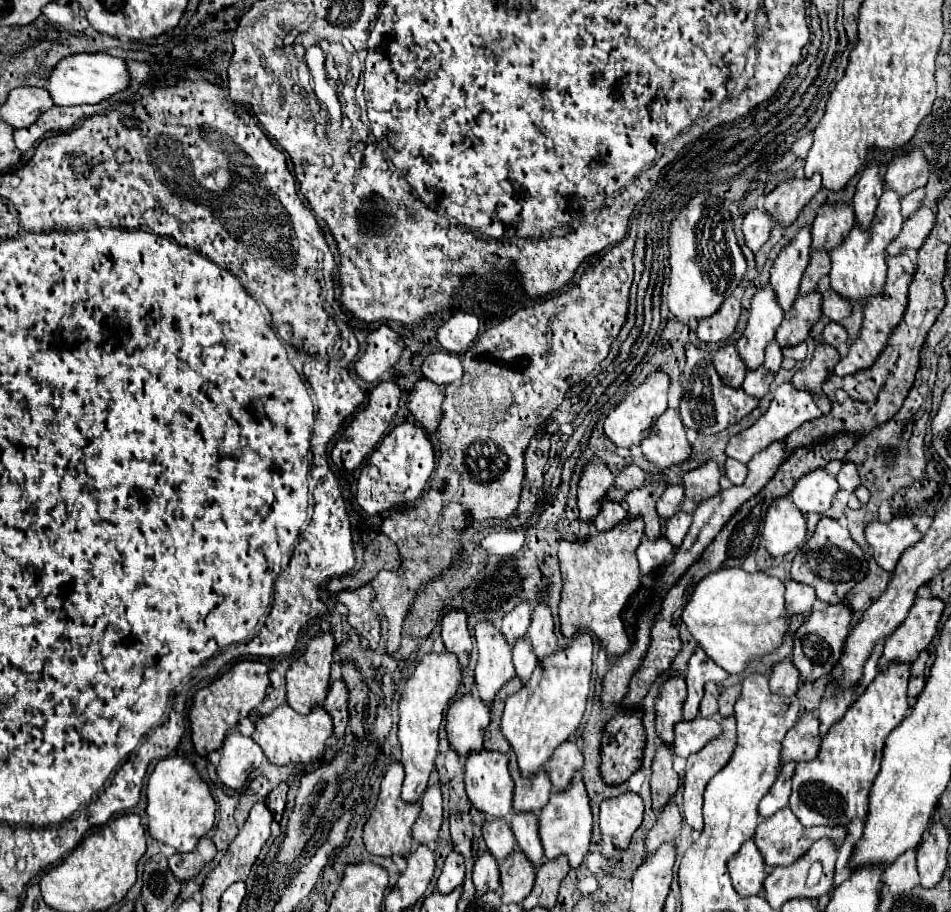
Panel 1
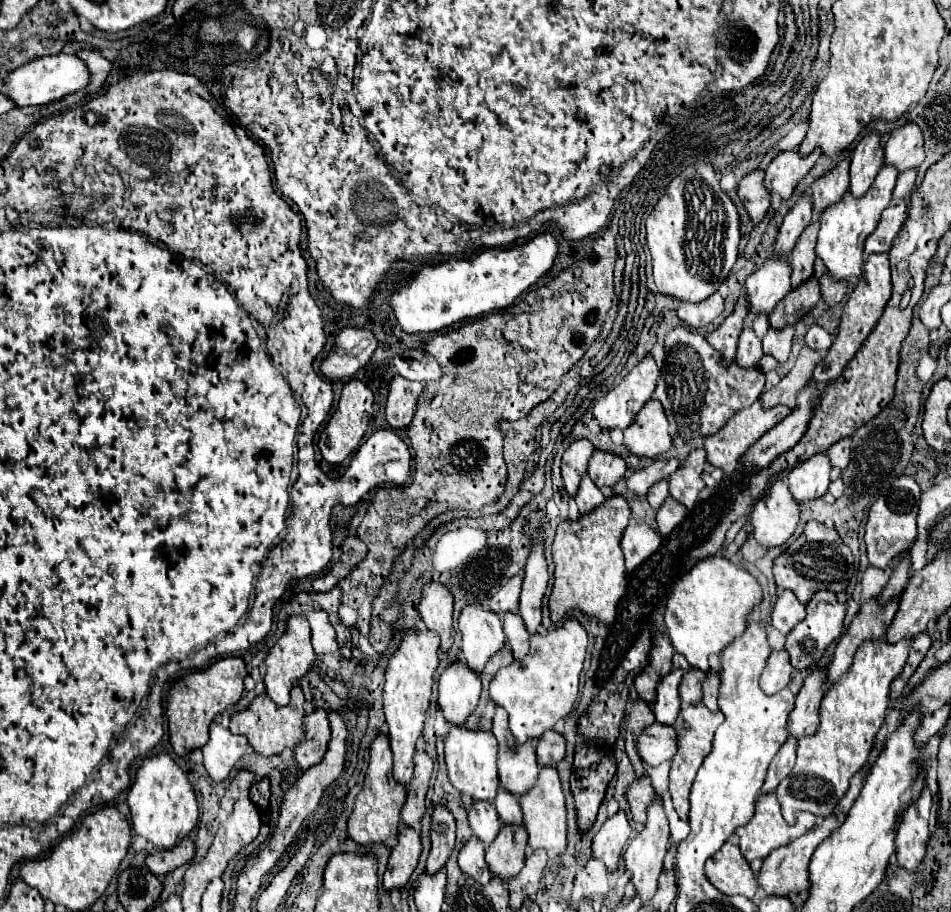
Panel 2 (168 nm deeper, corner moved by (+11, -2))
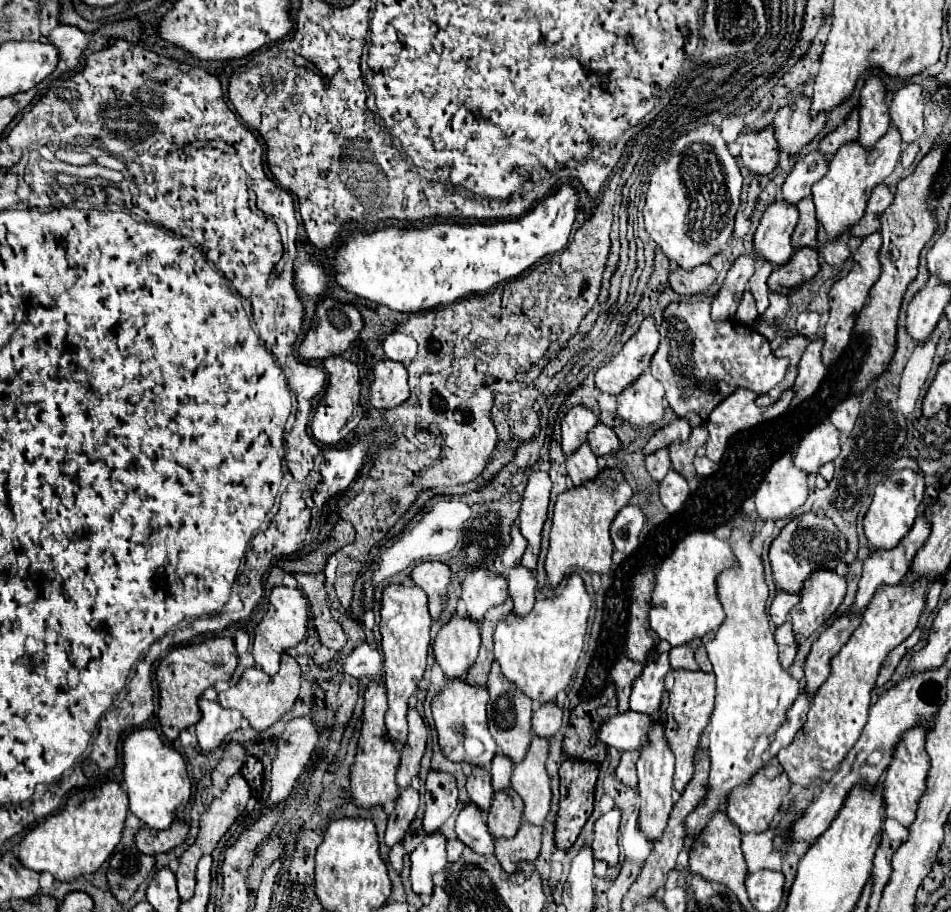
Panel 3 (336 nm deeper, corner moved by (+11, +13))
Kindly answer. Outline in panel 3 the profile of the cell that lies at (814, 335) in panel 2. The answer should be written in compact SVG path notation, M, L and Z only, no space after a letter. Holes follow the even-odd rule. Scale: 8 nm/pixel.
M804 311L796 319L796 327L798 327L798 333L800 335L806 335L806 337L814 339L814 335L820 329L820 315L818 313L812 313L812 311Z

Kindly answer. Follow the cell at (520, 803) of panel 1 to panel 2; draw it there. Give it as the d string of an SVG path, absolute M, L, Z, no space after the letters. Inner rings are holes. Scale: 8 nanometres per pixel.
M504 708L496 710L496 716L492 720L492 734L498 740L500 784L514 796L528 792L534 786L540 770L534 746L530 742L514 744L514 736L510 736Z

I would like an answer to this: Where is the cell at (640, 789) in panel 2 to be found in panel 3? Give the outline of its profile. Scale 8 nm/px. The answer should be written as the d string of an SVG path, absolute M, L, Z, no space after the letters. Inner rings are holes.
M630 751L630 753L622 753L622 759L620 759L620 765L616 769L616 777L630 789L636 791L638 787L638 779L636 779L636 761L638 761L640 753L638 751Z

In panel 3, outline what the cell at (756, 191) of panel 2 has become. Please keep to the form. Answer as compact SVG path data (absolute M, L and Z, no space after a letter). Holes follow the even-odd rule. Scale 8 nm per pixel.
M772 127L758 133L740 135L736 141L742 147L742 153L740 153L742 163L752 175L770 175L776 169L778 147L776 147Z

